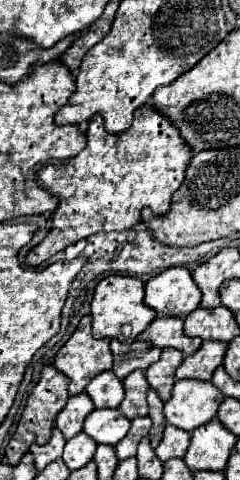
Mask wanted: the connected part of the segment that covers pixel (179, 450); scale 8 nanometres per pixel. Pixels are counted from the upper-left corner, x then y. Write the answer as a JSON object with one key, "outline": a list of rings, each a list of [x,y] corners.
{"outline":[[[167,426],[165,434],[163,434],[163,440],[155,448],[155,452],[157,452],[161,462],[167,462],[169,458],[183,458],[187,448],[189,448],[189,442],[191,442],[189,432],[181,430],[181,428],[175,428],[175,426]]]}

